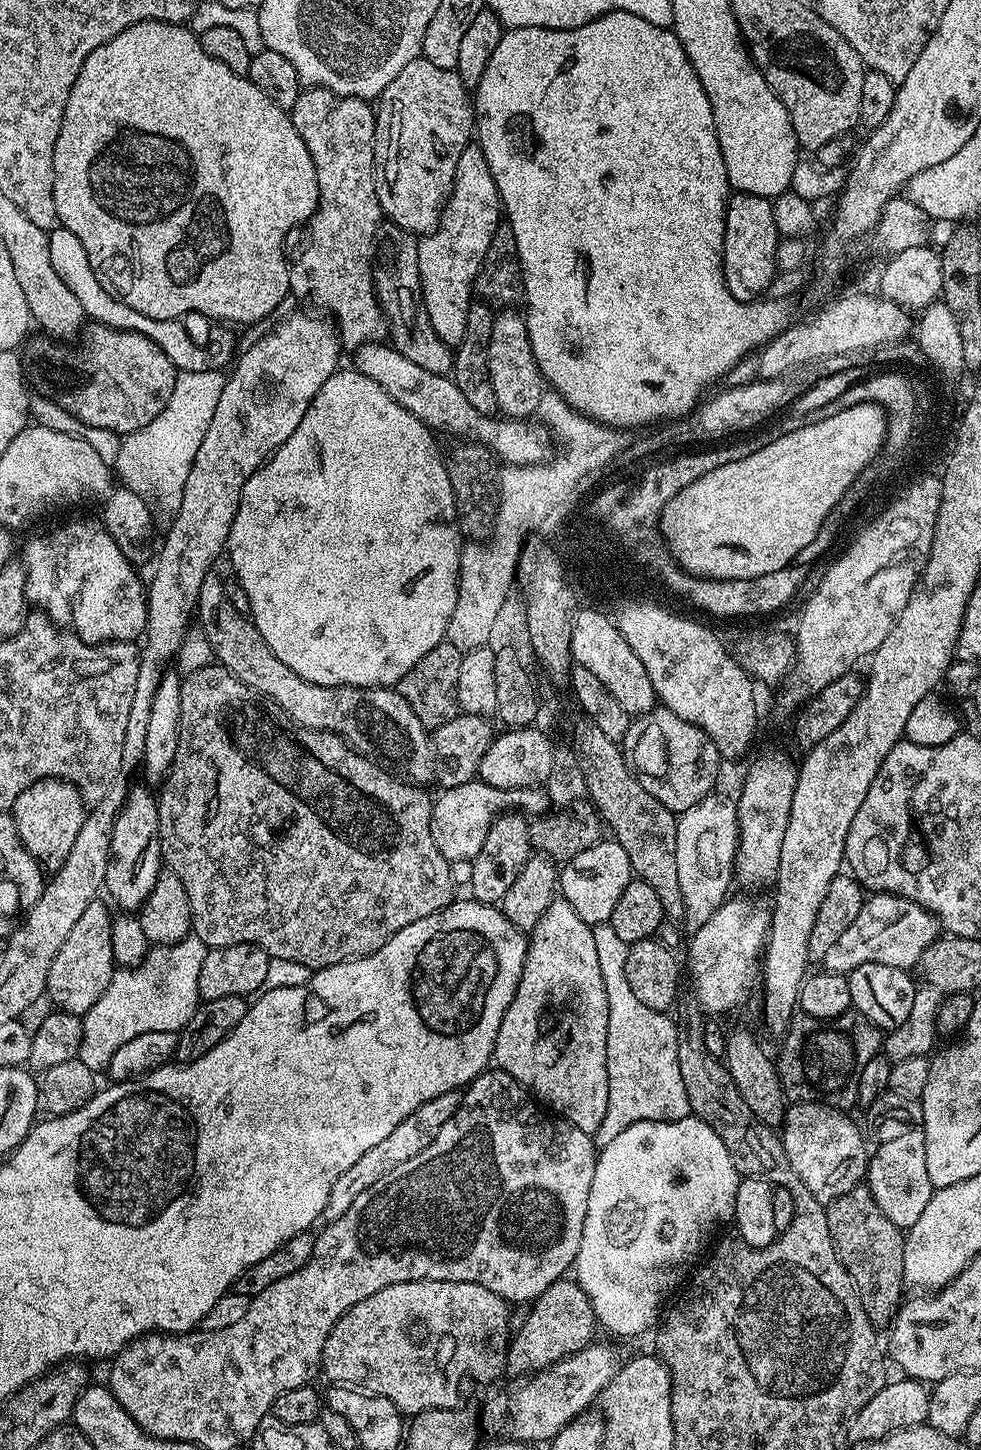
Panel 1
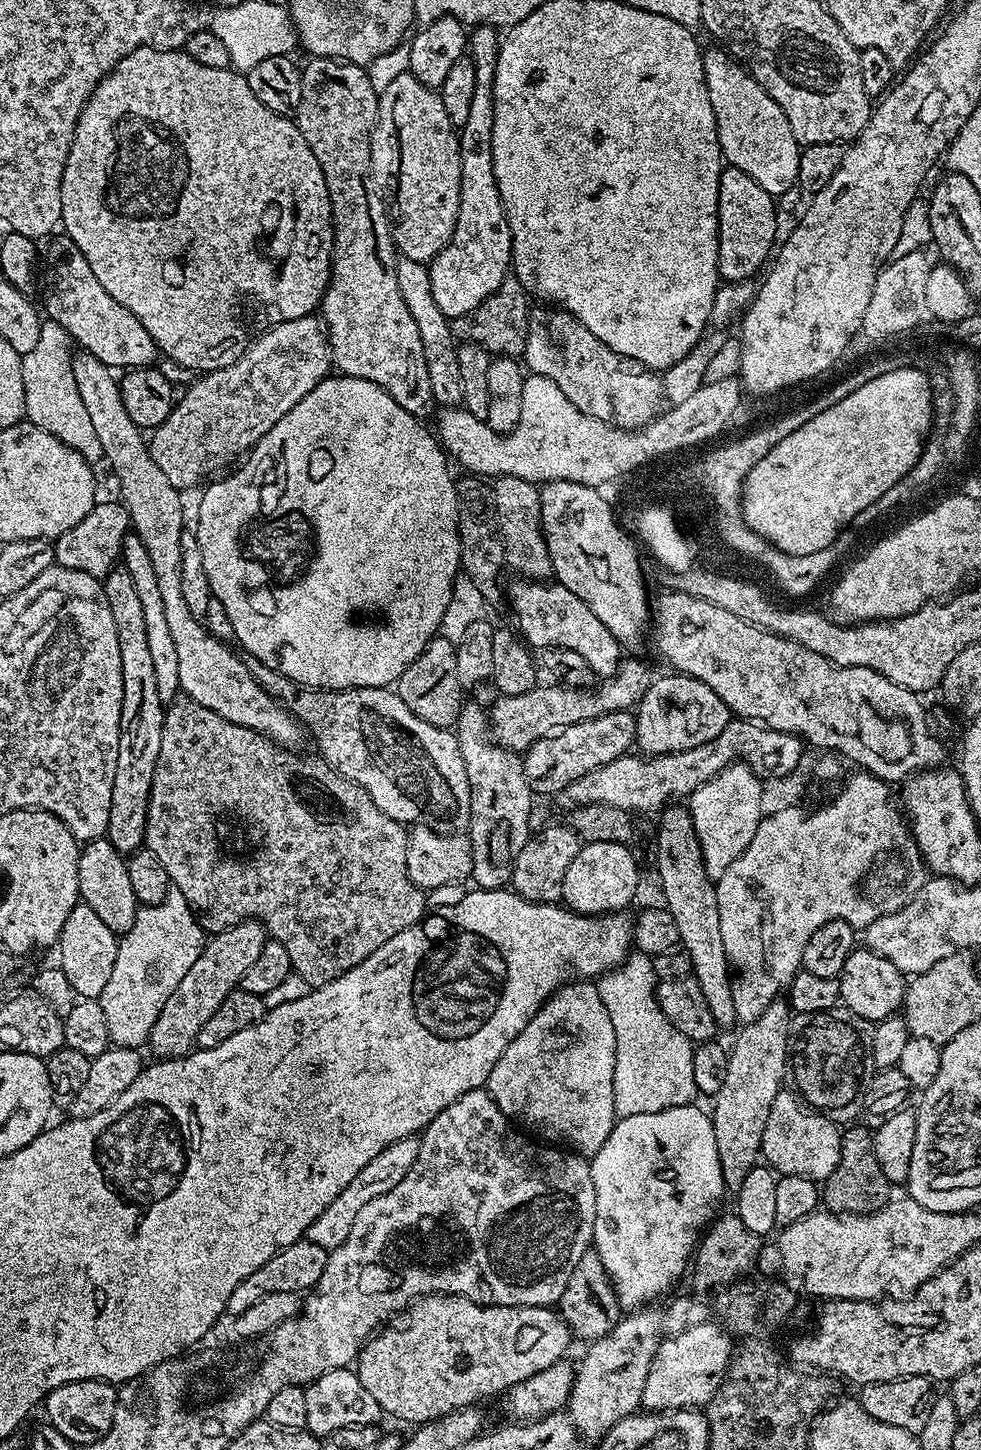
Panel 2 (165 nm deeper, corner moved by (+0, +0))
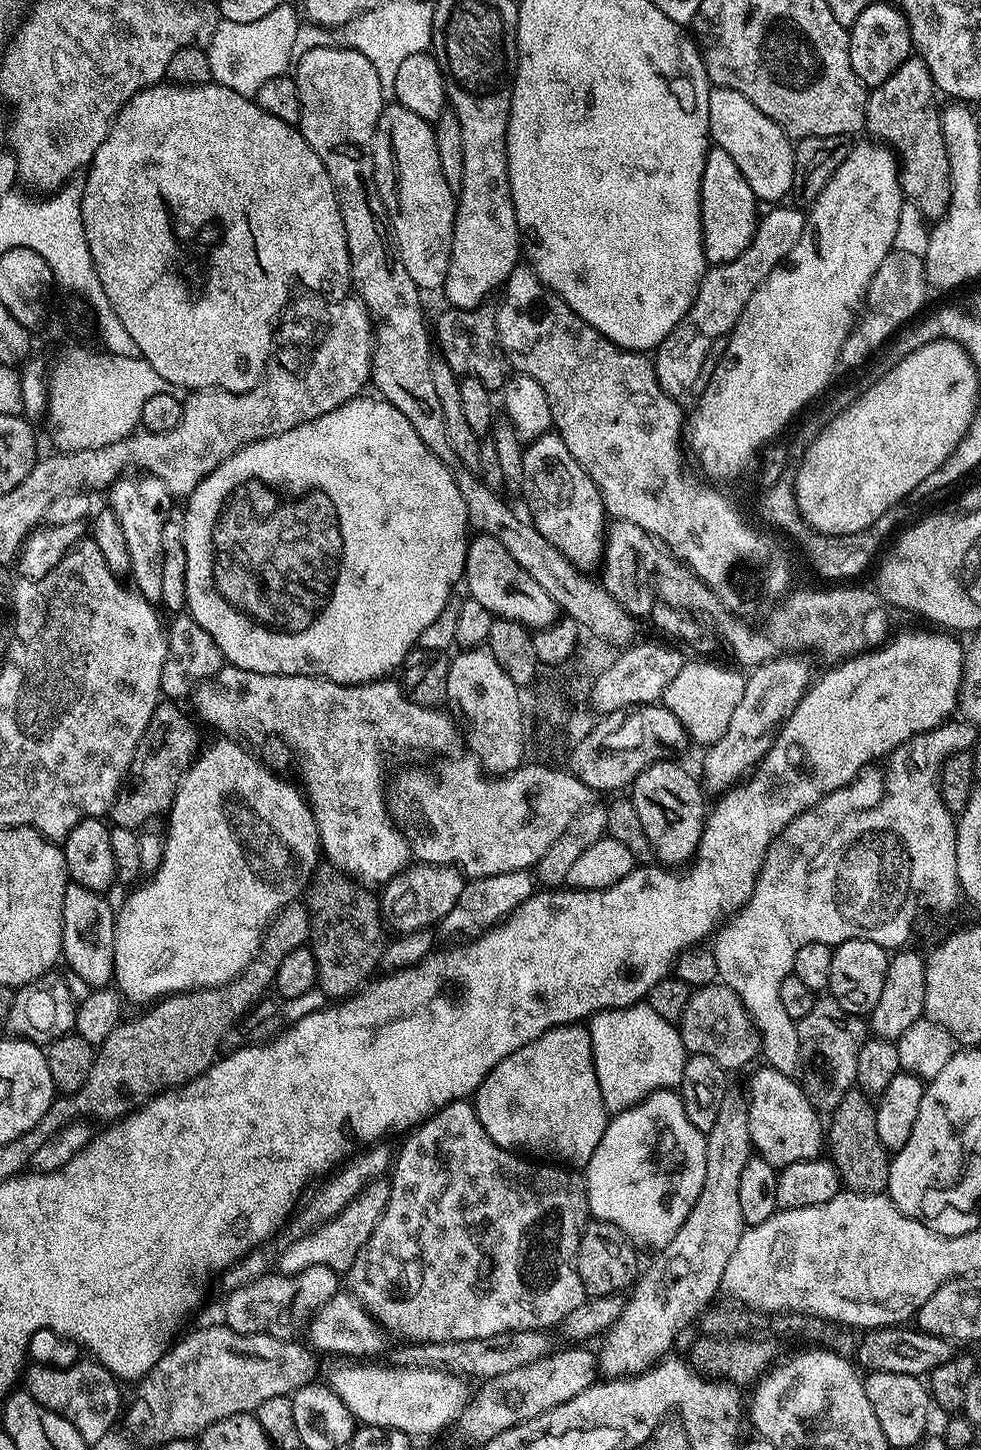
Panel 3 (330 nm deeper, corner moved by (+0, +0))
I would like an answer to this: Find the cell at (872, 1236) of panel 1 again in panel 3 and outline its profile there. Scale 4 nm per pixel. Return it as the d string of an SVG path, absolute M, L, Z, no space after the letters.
M847 1092L826 1124L826 1152L840 1175L841 1185L853 1192L880 1194L888 1187L890 1152L882 1146L876 1125L876 1105L865 1092Z

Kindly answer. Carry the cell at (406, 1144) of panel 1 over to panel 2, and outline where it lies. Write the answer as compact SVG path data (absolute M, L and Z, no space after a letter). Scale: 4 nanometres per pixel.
M407 1136L386 1146L386 1150L382 1150L382 1154L374 1158L374 1162L366 1162L366 1166L362 1166L358 1178L354 1178L354 1182L350 1182L350 1186L346 1186L346 1190L342 1190L342 1194L338 1194L338 1198L334 1198L334 1202L330 1202L327 1209L322 1210L322 1214L318 1214L314 1222L310 1222L306 1239L329 1250L342 1246L346 1238L350 1238L350 1226L354 1226L354 1218L358 1218L358 1210L362 1210L366 1202L394 1190L394 1186L398 1186L398 1182L402 1182L402 1178L410 1174L418 1158L419 1149L420 1140L416 1136Z

